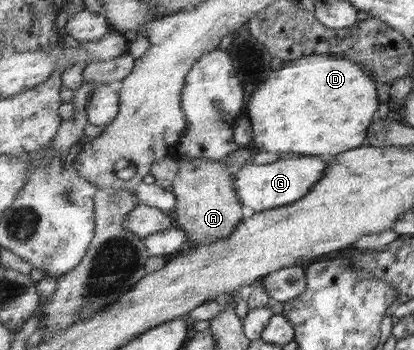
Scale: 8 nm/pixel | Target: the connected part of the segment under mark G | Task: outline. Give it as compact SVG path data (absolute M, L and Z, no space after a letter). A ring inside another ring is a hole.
M295 155L290 159L277 160L264 165L244 165L235 173L235 190L243 205L251 207L256 213L290 206L310 193L319 179L323 179L330 163L315 156Z

